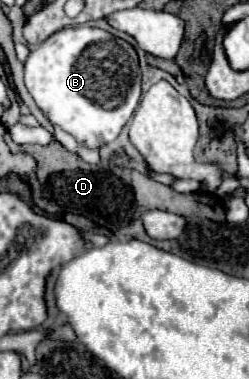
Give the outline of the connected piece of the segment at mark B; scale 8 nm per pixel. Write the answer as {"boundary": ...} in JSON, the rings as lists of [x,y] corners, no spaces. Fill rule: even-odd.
{"boundary":[[[71,26],[51,34],[45,42],[33,48],[25,62],[25,86],[51,124],[61,126],[75,136],[77,142],[97,150],[101,144],[113,142],[133,116],[141,96],[141,70],[137,52],[129,42],[97,26]]]}

